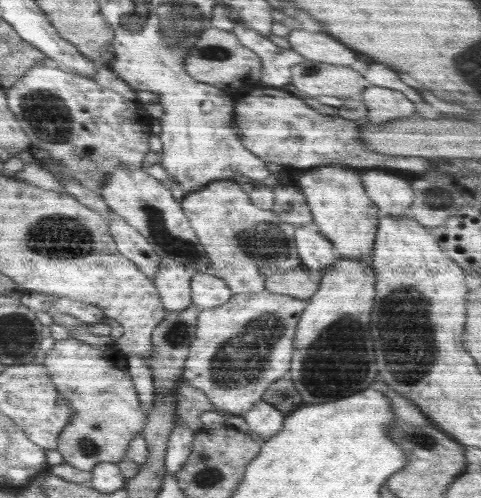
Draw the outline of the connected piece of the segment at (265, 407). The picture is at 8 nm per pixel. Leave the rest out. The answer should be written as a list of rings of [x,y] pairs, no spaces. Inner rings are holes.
[[[263,399],[255,402],[248,412],[242,414],[248,423],[250,432],[261,436],[265,441],[274,436],[283,427],[285,414],[276,410],[271,404]]]

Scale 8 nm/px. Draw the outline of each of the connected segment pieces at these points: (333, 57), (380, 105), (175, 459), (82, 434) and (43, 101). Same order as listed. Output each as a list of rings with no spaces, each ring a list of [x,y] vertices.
[[[296,29],[290,31],[287,39],[294,52],[308,61],[350,67],[356,62],[356,54],[344,44],[332,40],[330,34],[312,34],[310,31]]]
[[[369,85],[360,93],[360,97],[368,107],[366,120],[372,124],[382,124],[414,114],[414,104],[398,90]]]
[[[175,424],[169,434],[165,454],[166,472],[174,475],[186,462],[191,454],[192,443],[196,434],[184,425]]]
[[[74,338],[57,340],[53,348],[46,351],[43,362],[54,387],[61,398],[66,400],[73,412],[68,424],[58,435],[55,449],[63,456],[64,463],[78,470],[91,471],[96,463],[119,463],[125,460],[129,444],[134,440],[135,435],[139,434],[144,428],[147,423],[147,416],[126,368],[122,370],[116,362],[106,360],[106,358],[88,358],[88,356],[80,358],[80,356],[74,356],[72,354],[72,344],[74,344]]]
[[[39,64],[29,70],[16,84],[13,84],[9,89],[5,90],[7,95],[7,107],[15,114],[18,119],[20,128],[28,135],[32,147],[41,148],[47,152],[47,156],[51,156],[57,163],[63,164],[66,168],[71,168],[72,171],[81,172],[81,174],[90,174],[91,171],[114,170],[127,164],[127,168],[143,168],[144,157],[148,154],[148,140],[151,134],[156,130],[155,123],[152,118],[146,113],[144,106],[138,100],[128,100],[121,94],[113,90],[102,88],[97,82],[94,82],[88,77],[82,77],[74,74],[74,72],[66,71],[58,66],[50,66],[47,64]]]

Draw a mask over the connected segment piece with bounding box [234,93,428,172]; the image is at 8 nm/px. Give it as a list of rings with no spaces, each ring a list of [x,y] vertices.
[[[251,93],[234,102],[234,124],[240,142],[264,162],[308,169],[328,164],[346,164],[352,168],[386,166],[410,172],[424,172],[428,168],[428,159],[422,157],[382,156],[370,152],[369,148],[362,146],[363,142],[356,140],[359,128],[352,120],[342,120],[338,110],[334,116],[320,114],[296,95]]]

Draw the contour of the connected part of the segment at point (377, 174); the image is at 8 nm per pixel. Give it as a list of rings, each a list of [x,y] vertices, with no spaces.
[[[364,170],[362,184],[381,212],[391,217],[411,218],[409,206],[413,201],[411,186],[404,178],[380,172],[380,170]]]

